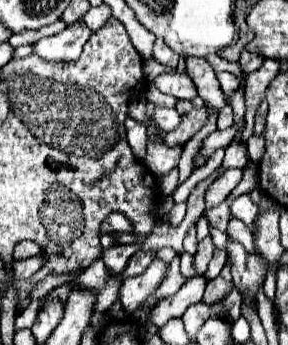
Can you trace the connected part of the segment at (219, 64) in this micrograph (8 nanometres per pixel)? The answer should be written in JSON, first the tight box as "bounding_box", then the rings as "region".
{"bounding_box":[207,54,245,82],"region":[[[213,54],[213,56],[207,56],[207,62],[211,64],[211,68],[215,70],[215,72],[221,72],[221,70],[227,70],[227,72],[233,72],[241,82],[243,82],[243,78],[245,78],[245,74],[241,72],[241,68],[239,68],[239,64],[237,62],[227,62],[227,60],[223,60],[219,54]]]}

